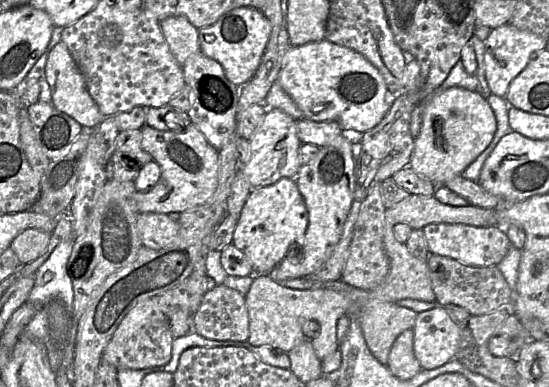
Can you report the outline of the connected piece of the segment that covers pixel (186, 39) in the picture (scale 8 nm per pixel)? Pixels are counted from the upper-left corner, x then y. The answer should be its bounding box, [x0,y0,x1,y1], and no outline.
[159,16,200,66]

